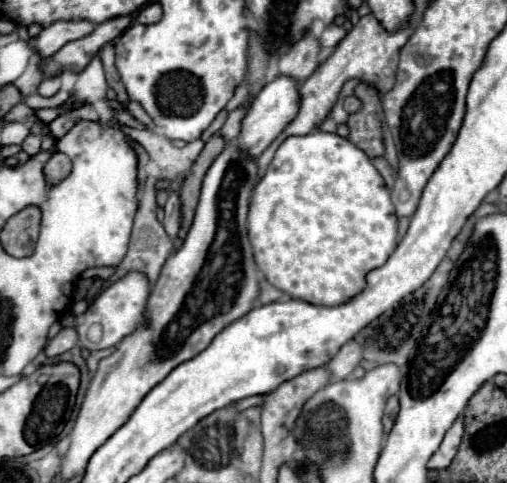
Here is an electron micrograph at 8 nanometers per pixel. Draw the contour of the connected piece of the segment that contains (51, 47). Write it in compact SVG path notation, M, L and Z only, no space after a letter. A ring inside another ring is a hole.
M59 21L59 23L53 23L51 27L45 27L39 33L39 37L29 39L29 47L39 51L45 61L51 55L55 55L65 43L83 39L93 29L95 29L95 25L91 21Z

